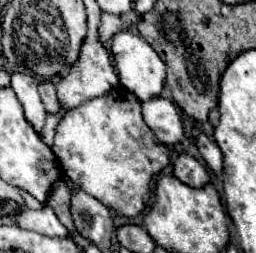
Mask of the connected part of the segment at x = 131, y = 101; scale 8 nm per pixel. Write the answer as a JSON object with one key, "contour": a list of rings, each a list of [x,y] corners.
{"contour":[[[122,86],[70,110],[56,130],[52,150],[64,172],[86,194],[128,218],[144,212],[152,176],[162,172],[172,156],[144,122],[140,100]]]}

